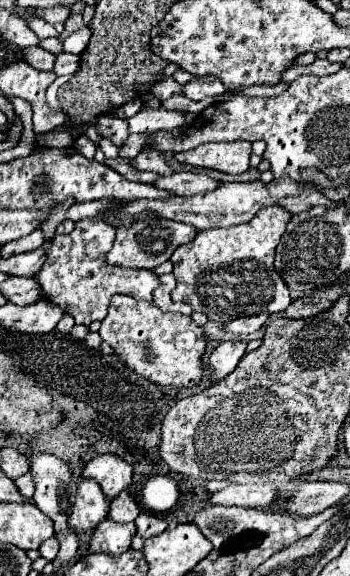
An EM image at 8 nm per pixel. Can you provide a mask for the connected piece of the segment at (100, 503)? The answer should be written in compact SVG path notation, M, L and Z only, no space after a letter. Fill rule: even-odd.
M86 461L82 463L82 471L78 475L78 493L72 507L72 513L68 517L70 527L74 529L92 529L96 527L106 515L108 515L108 499L104 497L100 485L84 475Z

